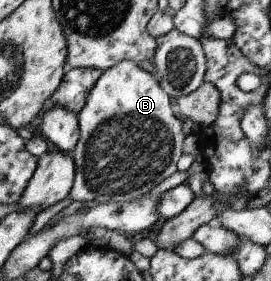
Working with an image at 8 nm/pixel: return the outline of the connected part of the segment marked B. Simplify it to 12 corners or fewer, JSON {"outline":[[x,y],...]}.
{"outline":[[107,68],[77,112],[68,198],[143,197],[185,135],[155,76]]}

